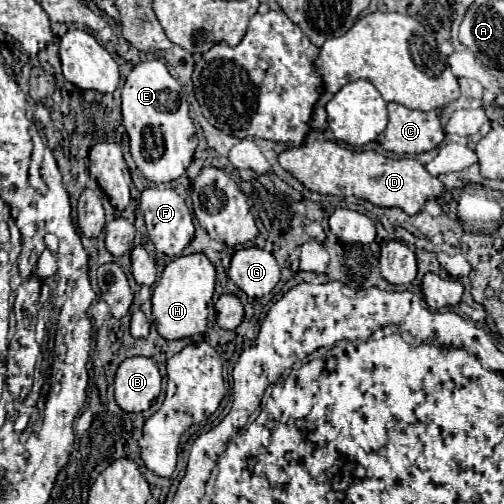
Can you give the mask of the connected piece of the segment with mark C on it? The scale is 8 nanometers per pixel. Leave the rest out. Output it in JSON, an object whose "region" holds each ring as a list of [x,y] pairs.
{"region":[[[387,103],[389,123],[383,131],[383,147],[399,155],[417,155],[435,149],[445,131],[435,111],[415,111],[399,103]]]}

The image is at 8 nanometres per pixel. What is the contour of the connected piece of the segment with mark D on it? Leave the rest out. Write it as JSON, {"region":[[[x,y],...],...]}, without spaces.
{"region":[[[311,129],[301,147],[289,147],[277,159],[309,191],[321,195],[355,195],[379,207],[401,207],[409,215],[415,215],[427,199],[437,199],[445,189],[417,159],[389,159],[375,151],[351,151],[325,139],[325,133],[319,129]]]}

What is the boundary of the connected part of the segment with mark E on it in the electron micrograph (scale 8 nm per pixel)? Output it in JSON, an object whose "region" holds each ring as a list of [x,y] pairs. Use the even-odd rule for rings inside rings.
{"region":[[[159,59],[143,61],[133,67],[121,91],[123,125],[131,143],[131,157],[149,183],[169,183],[179,179],[189,167],[197,139],[189,117],[189,103],[181,97],[181,87]]]}

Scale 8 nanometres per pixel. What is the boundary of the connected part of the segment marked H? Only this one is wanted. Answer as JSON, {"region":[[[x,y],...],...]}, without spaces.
{"region":[[[203,253],[195,255],[181,255],[173,259],[157,287],[153,289],[153,321],[161,337],[165,339],[183,339],[207,329],[207,307],[212,305],[213,287],[215,287],[215,267]]]}

